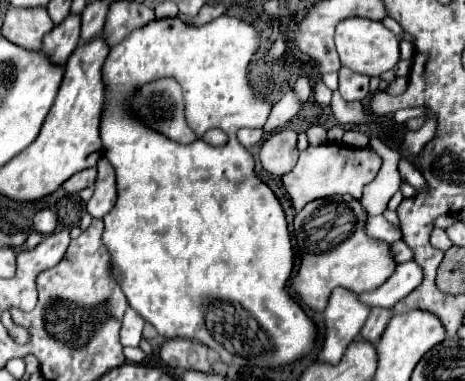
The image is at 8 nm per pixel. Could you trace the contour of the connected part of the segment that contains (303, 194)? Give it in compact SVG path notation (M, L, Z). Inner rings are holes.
M319 144L303 150L295 168L287 172L281 182L289 198L293 200L295 210L299 212L307 202L315 198L327 198L333 194L351 194L353 198L361 198L363 186L375 178L379 168L381 158L367 148L351 148L345 144Z

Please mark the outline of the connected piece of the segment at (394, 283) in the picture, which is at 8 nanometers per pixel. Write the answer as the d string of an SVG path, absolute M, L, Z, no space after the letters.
M411 260L405 264L397 264L397 270L385 284L381 284L381 288L361 294L359 300L371 308L375 308L375 306L391 308L399 300L403 300L409 292L413 292L421 284L421 280L423 280L423 270L417 262Z

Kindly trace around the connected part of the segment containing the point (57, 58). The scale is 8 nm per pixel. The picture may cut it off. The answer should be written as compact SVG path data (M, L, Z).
M69 14L61 24L57 24L43 40L43 52L55 64L65 64L75 46L81 40L81 18L79 14Z

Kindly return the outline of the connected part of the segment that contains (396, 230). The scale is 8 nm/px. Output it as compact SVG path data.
M371 216L371 218L367 220L365 232L367 232L371 238L379 238L379 240L385 240L385 242L389 242L389 244L393 244L393 242L397 242L397 240L403 240L401 228L389 224L383 216Z

